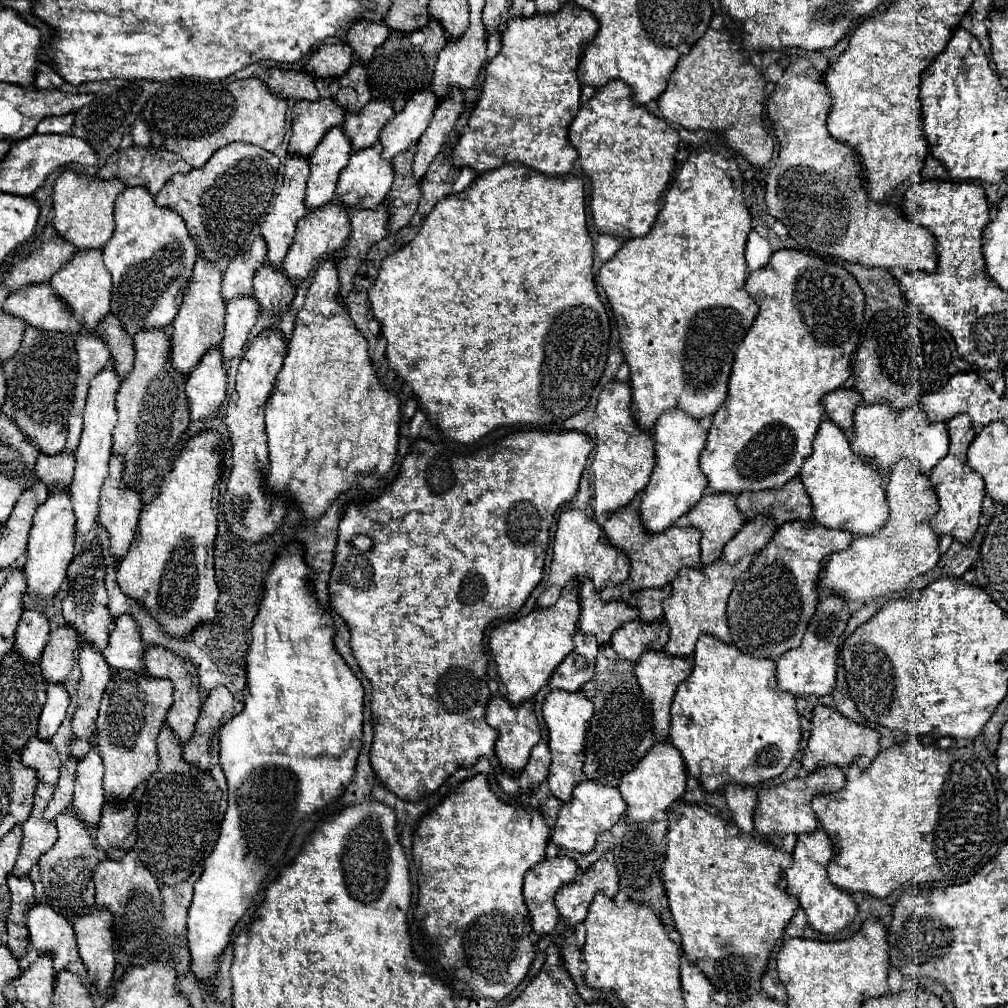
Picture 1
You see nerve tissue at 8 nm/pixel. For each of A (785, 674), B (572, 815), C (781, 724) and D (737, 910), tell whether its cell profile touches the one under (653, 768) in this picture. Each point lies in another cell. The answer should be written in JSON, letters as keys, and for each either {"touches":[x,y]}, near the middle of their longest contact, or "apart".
{"A":"apart","B":{"touches":[623,800]},"C":{"touches":[681,757]},"D":{"touches":[673,804]}}

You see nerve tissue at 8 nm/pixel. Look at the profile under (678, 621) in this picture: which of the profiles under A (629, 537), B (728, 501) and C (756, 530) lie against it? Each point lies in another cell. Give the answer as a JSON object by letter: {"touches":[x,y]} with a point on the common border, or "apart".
{"A":{"touches":[681,569]},"B":{"touches":[710,563]},"C":{"touches":[738,561]}}

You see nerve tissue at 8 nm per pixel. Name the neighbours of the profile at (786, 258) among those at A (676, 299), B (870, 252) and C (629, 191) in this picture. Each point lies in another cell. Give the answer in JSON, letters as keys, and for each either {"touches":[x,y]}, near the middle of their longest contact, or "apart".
{"A":{"touches":[741,341]},"B":{"touches":[819,255]},"C":"apart"}

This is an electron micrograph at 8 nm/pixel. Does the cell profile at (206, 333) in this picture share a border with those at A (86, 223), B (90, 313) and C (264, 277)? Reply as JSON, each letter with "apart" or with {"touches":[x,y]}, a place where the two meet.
{"A":"apart","B":"apart","C":"apart"}

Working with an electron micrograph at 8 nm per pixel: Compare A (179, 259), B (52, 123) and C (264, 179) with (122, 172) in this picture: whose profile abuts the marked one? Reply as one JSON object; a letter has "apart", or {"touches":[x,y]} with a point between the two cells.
{"A":{"touches":[141,186]},"B":"apart","C":{"touches":[170,177]}}

